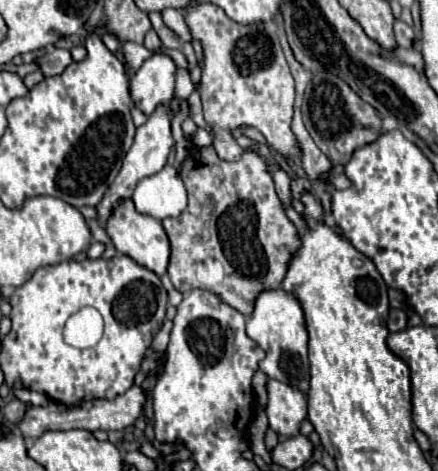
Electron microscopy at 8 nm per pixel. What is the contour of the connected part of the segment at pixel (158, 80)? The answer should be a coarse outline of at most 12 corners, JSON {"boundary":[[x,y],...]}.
{"boundary":[[154,53],[132,75],[144,115],[174,97],[176,63]]}

